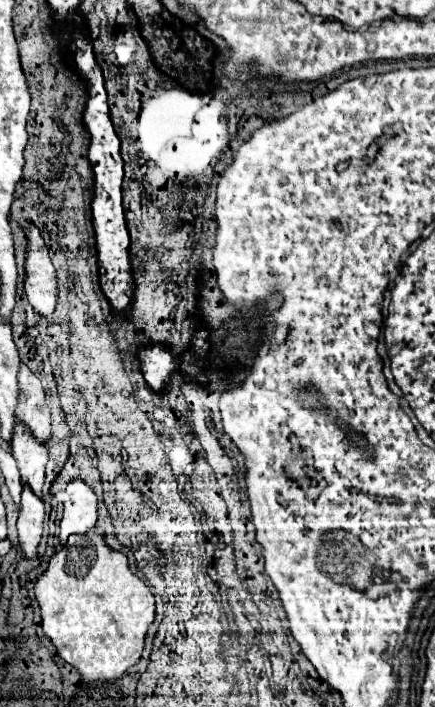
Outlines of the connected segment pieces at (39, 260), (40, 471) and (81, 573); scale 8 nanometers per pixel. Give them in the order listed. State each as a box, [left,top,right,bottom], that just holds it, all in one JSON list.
[[24,227,58,317],[12,423,48,499],[36,529,156,681]]

